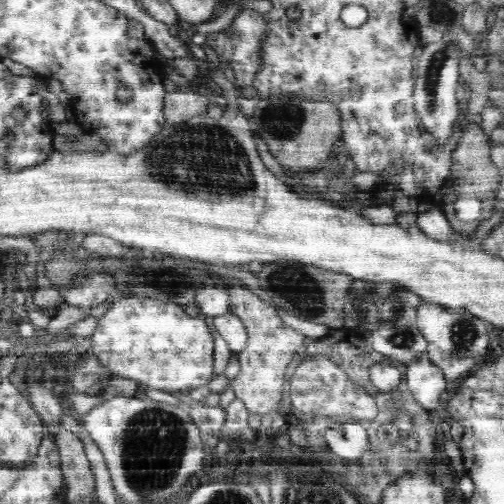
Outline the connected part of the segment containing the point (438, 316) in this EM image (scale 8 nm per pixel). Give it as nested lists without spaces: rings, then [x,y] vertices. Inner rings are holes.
[[[422,302],[417,308],[416,327],[427,340],[427,356],[434,365],[442,369],[445,379],[451,383],[457,378],[469,375],[484,364],[484,356],[490,348],[488,323],[469,312],[456,312],[440,304]]]

